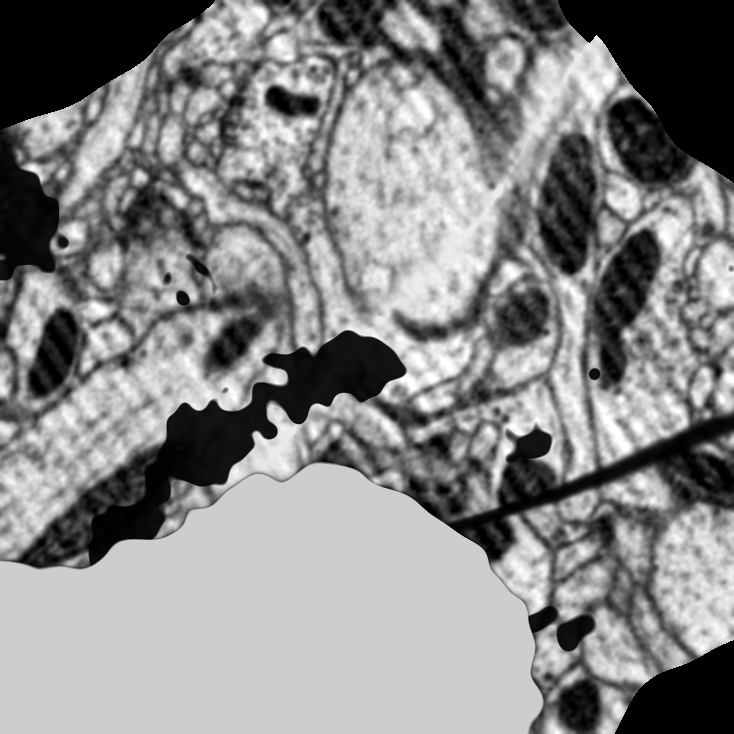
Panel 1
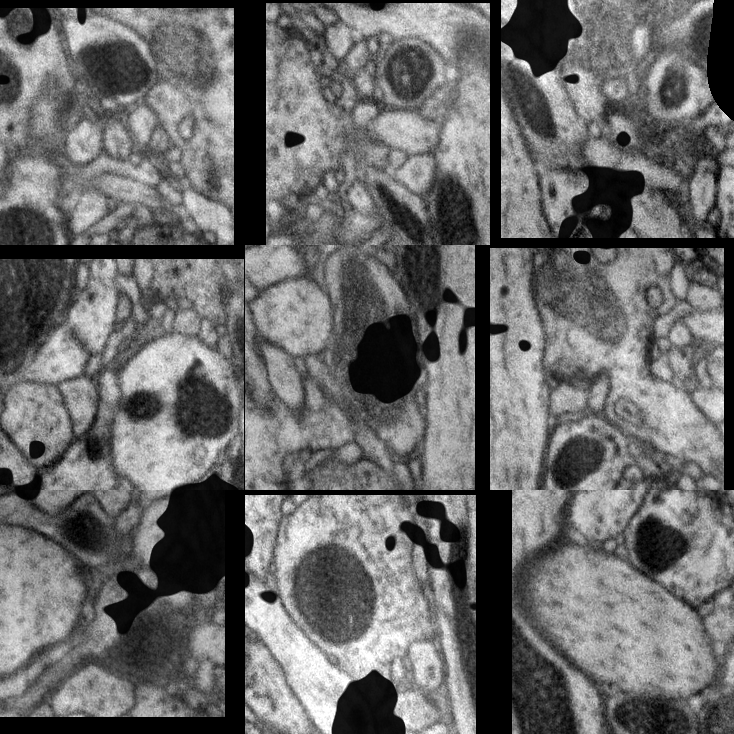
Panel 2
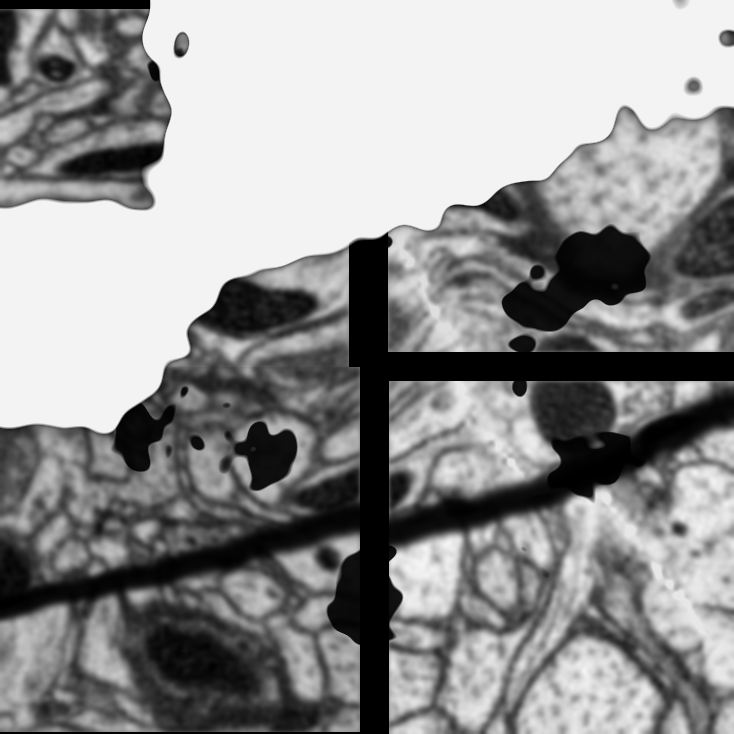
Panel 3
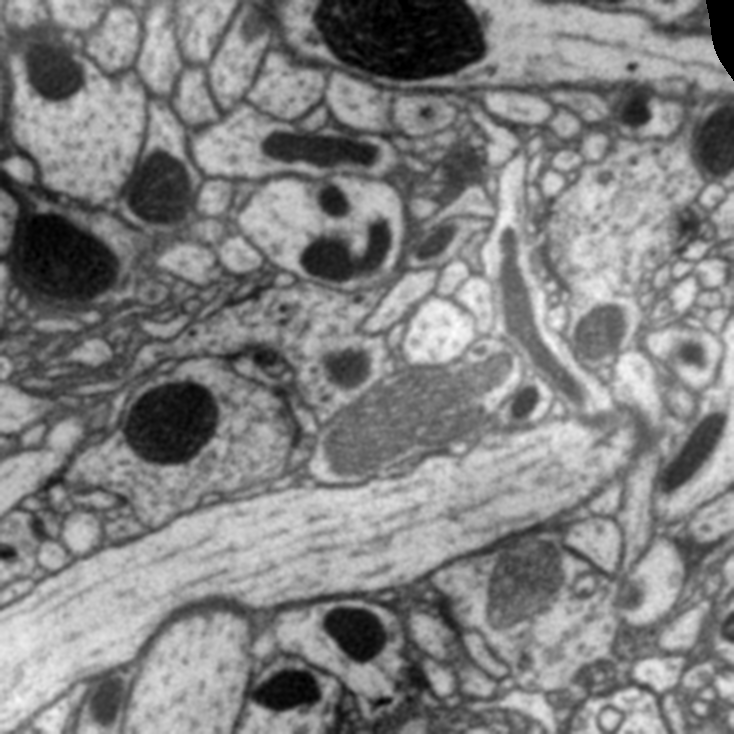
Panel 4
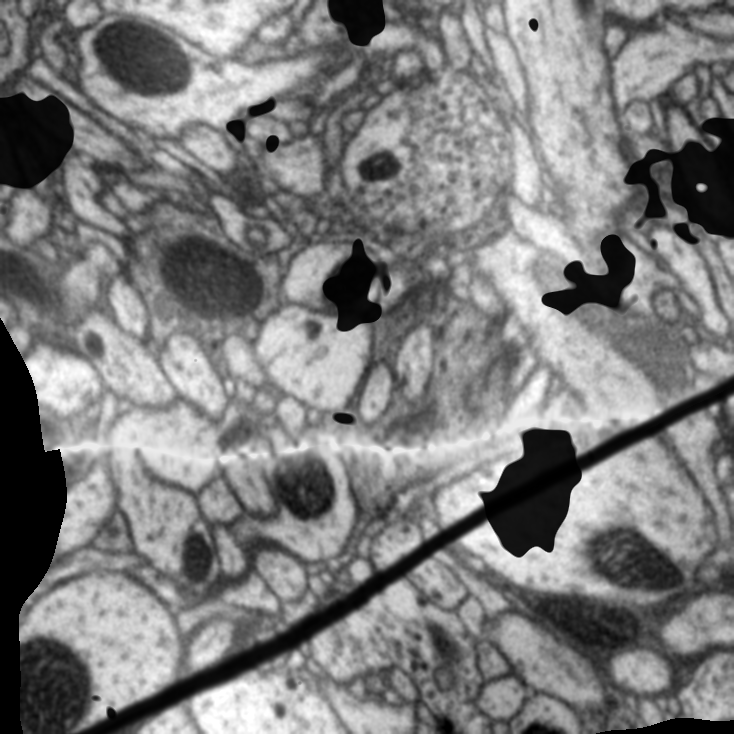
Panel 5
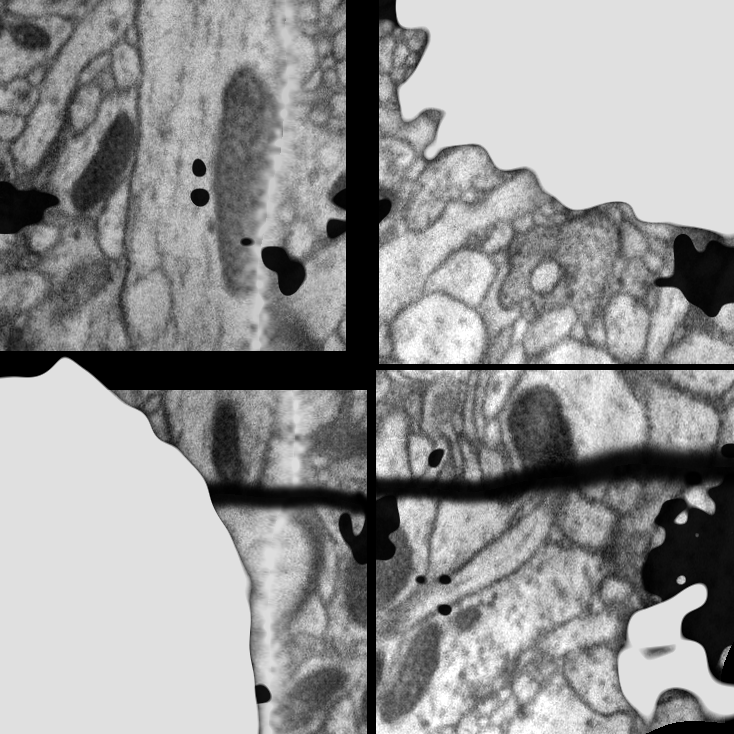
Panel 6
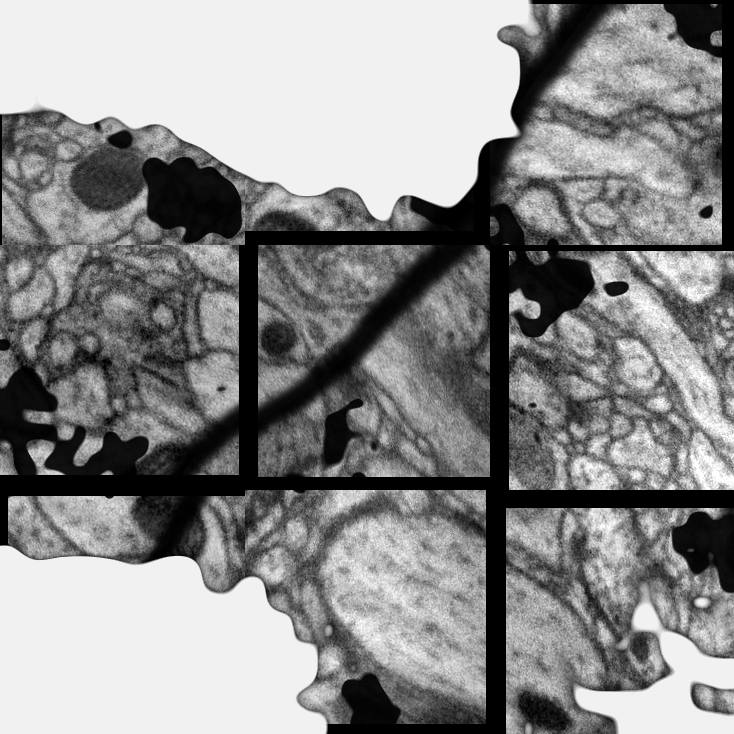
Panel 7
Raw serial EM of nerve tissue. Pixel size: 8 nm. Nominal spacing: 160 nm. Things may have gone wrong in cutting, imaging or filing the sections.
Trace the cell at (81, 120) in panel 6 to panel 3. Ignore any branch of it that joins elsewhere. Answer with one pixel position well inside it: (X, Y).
(72, 127)

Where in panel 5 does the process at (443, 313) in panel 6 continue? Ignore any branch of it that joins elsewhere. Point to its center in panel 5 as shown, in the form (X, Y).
(327, 362)

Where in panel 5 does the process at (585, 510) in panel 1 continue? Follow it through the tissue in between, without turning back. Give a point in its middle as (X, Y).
(285, 574)

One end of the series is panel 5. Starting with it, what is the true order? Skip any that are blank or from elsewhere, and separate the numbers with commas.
5, 7, 1, 6, 3, 2, 4

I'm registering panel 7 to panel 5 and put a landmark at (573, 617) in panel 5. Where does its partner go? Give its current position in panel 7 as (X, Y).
(425, 709)

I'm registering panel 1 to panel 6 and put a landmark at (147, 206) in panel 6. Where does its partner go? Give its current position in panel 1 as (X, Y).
(101, 388)

